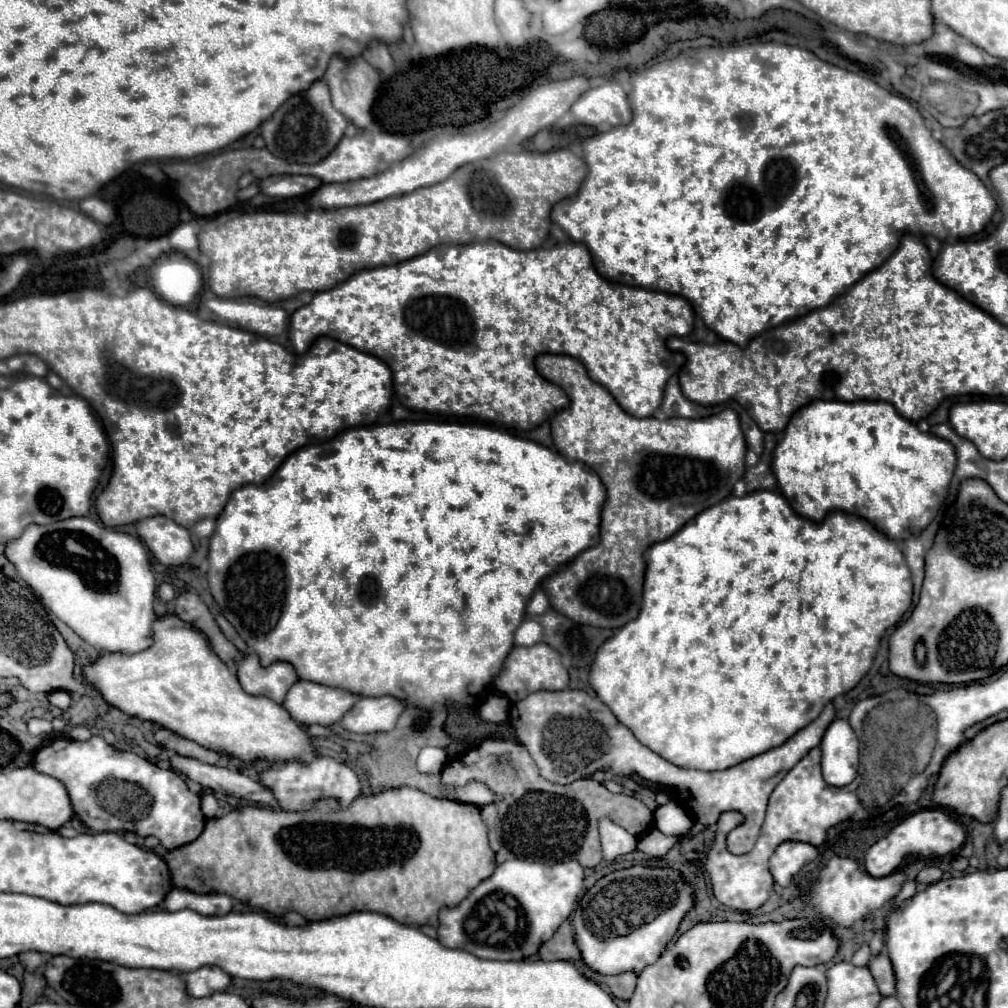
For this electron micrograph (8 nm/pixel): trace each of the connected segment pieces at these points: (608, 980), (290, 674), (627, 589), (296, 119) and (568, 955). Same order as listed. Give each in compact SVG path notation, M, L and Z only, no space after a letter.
M583 967L581 971L583 971L589 979L595 979L597 983L607 985L617 999L623 999L623 1001L631 999L633 989L635 989L635 983L637 983L637 975L635 975L635 973L619 973L619 975L615 975L615 977L605 977L605 975L599 975L599 973L595 973L595 971L587 969L587 967Z
M255 653L239 661L237 675L241 687L249 695L263 695L279 705L283 705L287 691L299 681L299 675L291 663L277 661L269 667L261 667L259 657Z
M543 353L537 355L535 367L547 381L559 385L569 397L569 405L557 411L551 419L551 437L557 451L567 459L587 463L601 477L607 489L607 499L601 509L599 543L585 549L571 563L543 579L541 589L549 597L551 607L565 617L575 619L575 623L617 629L635 619L639 613L645 575L645 549L677 533L699 511L705 511L707 507L713 507L715 503L729 497L733 485L743 477L745 437L739 425L739 417L733 409L723 409L721 413L703 419L639 419L625 413L603 385L591 381L585 367L575 357Z
M323 79L315 81L307 91L291 95L273 115L271 119L261 123L261 135L265 139L267 149L273 155L283 159L291 159L295 163L317 163L339 143L347 127L347 119L331 105L331 95L327 83Z
M565 921L557 933L543 943L543 947L539 949L539 959L543 961L577 961L581 959L581 953L573 941L573 925L569 921Z

